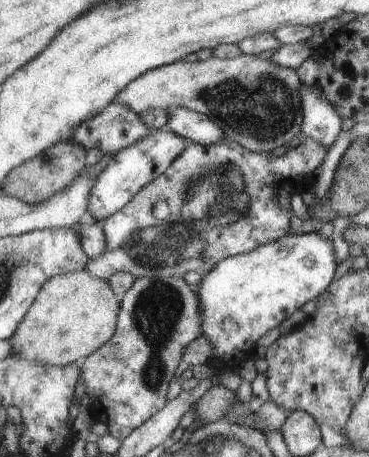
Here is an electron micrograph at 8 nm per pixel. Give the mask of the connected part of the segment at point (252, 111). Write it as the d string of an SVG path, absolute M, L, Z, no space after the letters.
M240 54L232 59L218 59L212 56L204 61L185 62L183 59L168 65L149 69L129 81L111 100L116 105L124 105L134 113L144 109L175 107L206 114L222 131L222 136L233 145L240 145L251 152L268 153L275 147L285 145L300 131L302 108L298 101L300 78L295 69L278 67L268 58L258 55Z

